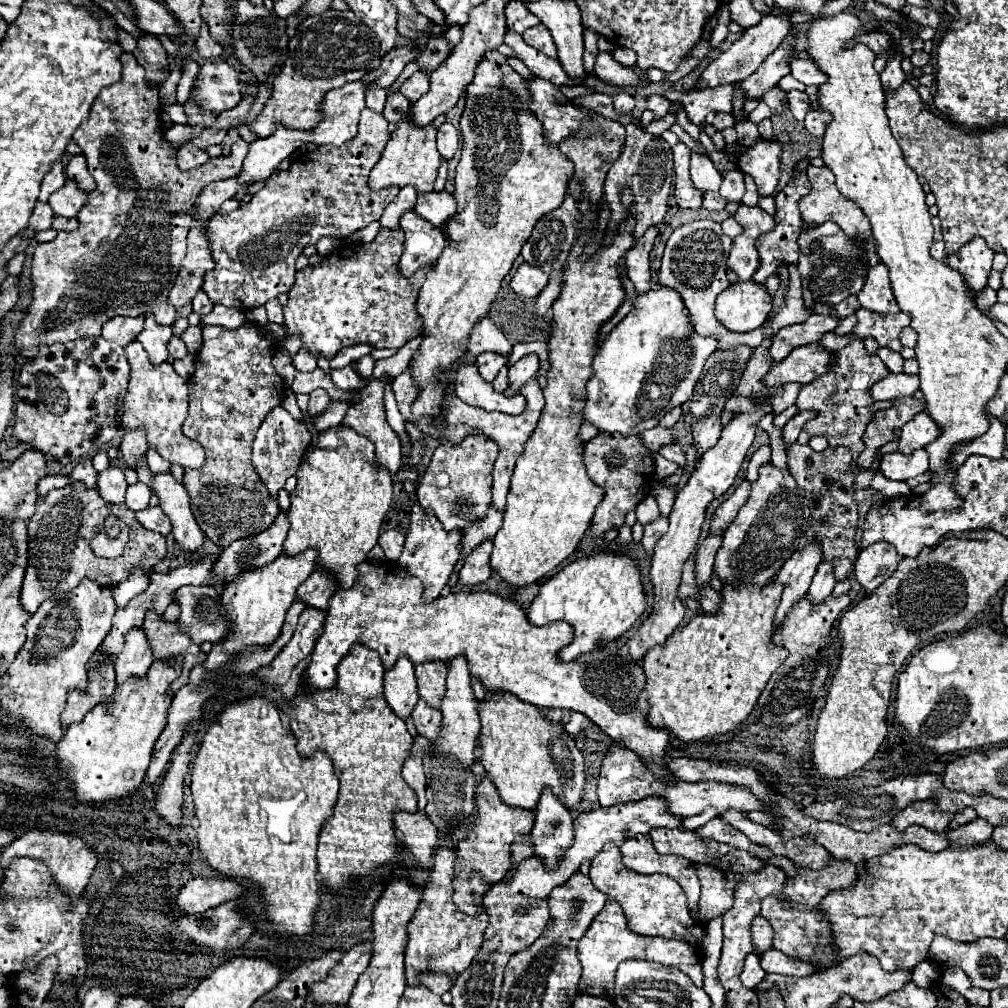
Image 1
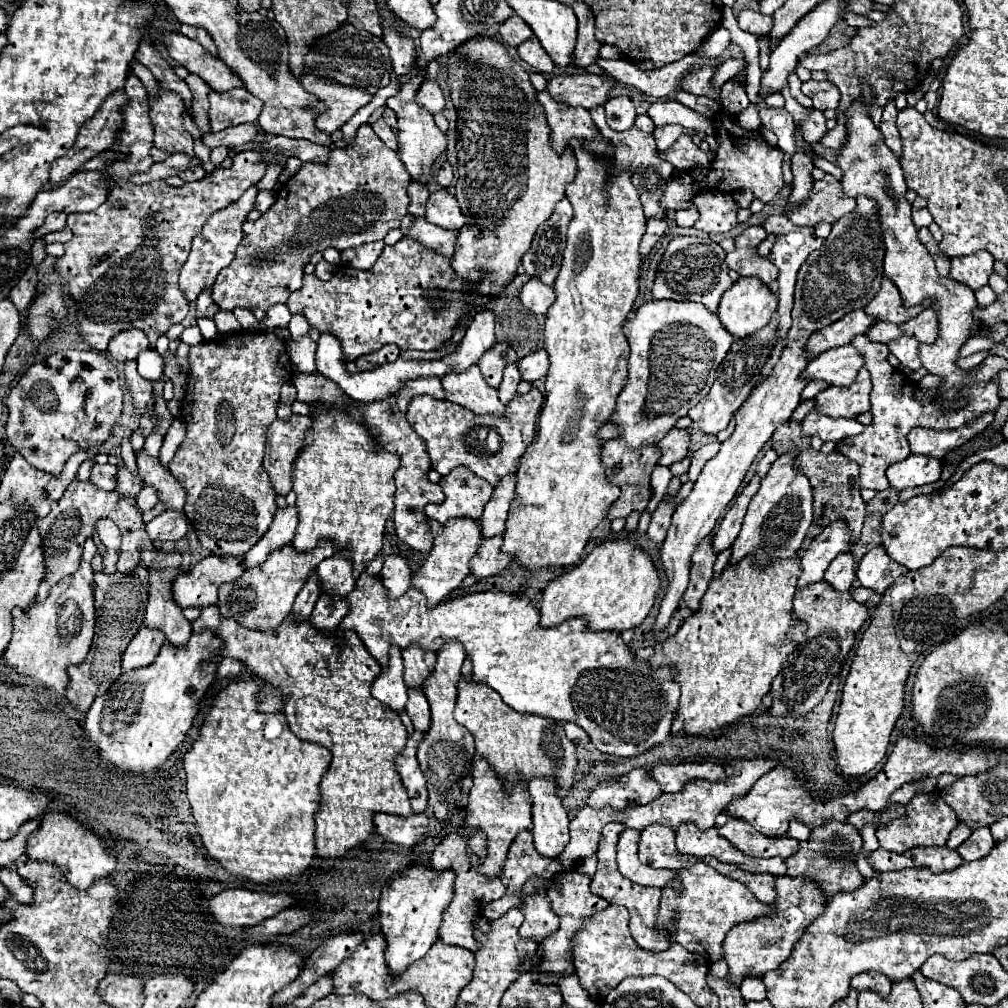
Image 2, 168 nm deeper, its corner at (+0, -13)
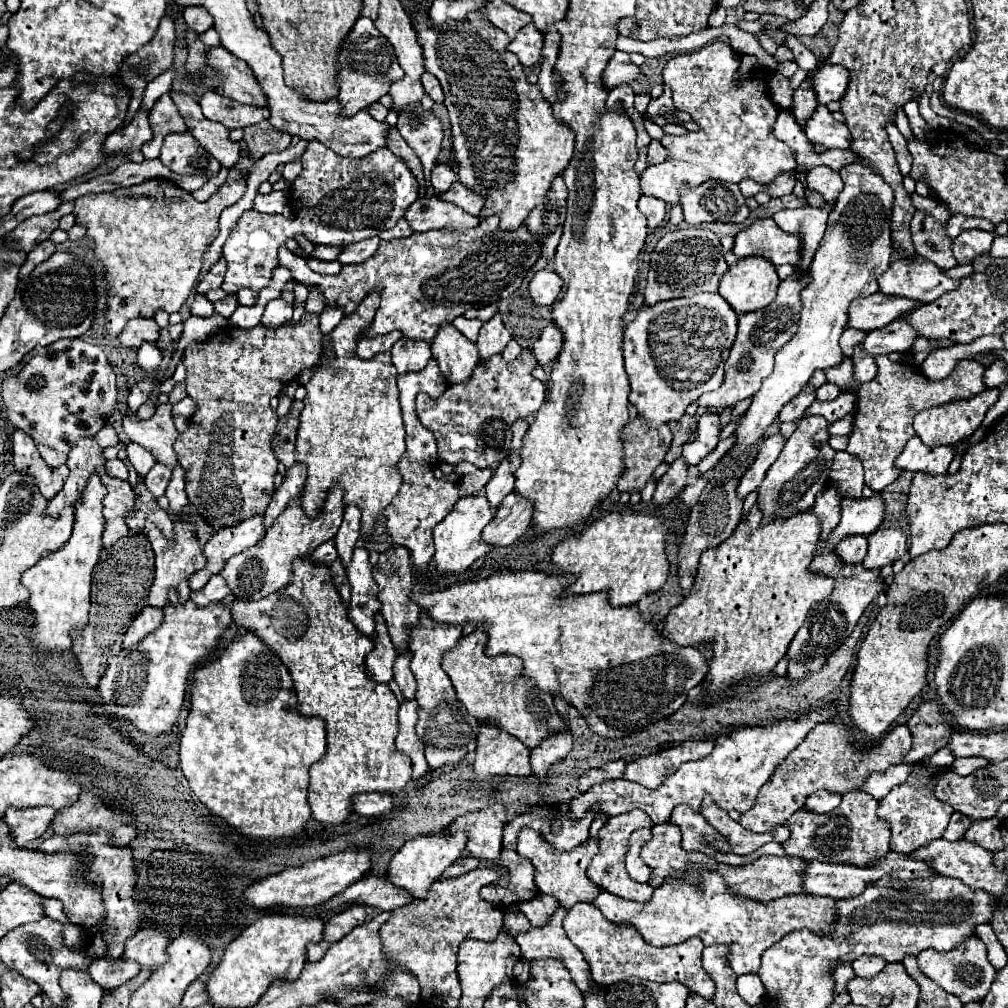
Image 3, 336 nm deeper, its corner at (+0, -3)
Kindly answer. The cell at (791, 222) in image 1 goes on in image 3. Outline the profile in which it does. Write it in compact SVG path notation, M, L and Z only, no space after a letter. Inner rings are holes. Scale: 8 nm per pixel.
M809 73L807 79L795 89L793 107L791 107L791 113L795 115L795 119L797 119L801 125L805 125L805 121L813 115L815 107L819 105L819 103L817 103L817 97L815 97L815 91L813 91L813 87L811 87L811 83L809 83L809 77L811 77L811 73Z

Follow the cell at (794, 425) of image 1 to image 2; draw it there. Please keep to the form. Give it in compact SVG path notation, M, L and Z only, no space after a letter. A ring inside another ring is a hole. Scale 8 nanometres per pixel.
M811 411L805 421L801 421L801 429L805 431L805 435L813 437L821 437L823 441L841 441L845 437L853 437L853 435L859 435L865 425L855 421L855 419L831 419L831 417L825 417L817 411Z

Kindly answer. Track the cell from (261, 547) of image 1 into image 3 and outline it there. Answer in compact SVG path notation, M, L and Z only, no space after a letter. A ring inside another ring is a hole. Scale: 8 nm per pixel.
M295 463L293 467L289 467L285 471L283 483L275 489L275 493L271 497L271 503L269 503L267 511L265 511L265 527L271 527L273 521L287 507L287 503L301 495L303 485L305 485L305 467L301 467L301 463Z

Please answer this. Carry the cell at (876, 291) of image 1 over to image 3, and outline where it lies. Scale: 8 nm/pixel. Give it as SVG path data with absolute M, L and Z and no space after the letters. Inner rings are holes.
M923 257L895 259L877 281L881 293L915 299L919 303L931 303L959 287L959 281L947 277L937 265Z

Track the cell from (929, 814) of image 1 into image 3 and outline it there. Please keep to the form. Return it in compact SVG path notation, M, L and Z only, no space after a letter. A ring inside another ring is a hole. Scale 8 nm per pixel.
M917 765L905 783L893 787L889 791L889 795L885 799L879 801L879 817L889 821L891 825L891 851L899 851L899 853L911 853L913 849L917 851L919 847L929 845L935 839L941 839L949 817L953 813L953 807L949 807L943 801L937 801L937 797L933 795L935 789L935 779L939 777L939 772L943 769L931 769L931 767L923 767Z

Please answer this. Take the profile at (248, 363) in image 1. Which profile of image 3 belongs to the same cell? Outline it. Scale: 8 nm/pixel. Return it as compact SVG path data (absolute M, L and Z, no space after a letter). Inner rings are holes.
M305 313L299 323L285 323L277 329L257 325L251 329L225 327L211 335L199 347L193 345L183 355L183 365L187 369L185 389L187 395L197 403L197 413L189 419L189 427L175 441L175 453L179 465L187 471L187 495L197 507L203 519L215 529L231 527L247 517L259 515L269 505L275 491L273 477L277 473L277 457L273 455L273 435L277 427L277 417L271 413L269 401L279 395L285 383L297 379L305 367L315 367L321 357L321 331L319 317Z

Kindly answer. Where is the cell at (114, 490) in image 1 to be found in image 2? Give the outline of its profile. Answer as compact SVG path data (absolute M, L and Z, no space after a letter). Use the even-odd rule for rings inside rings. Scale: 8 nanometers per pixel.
M119 467L115 491L121 493L121 497L135 497L141 491L141 479L139 479L139 475L131 475L125 467Z

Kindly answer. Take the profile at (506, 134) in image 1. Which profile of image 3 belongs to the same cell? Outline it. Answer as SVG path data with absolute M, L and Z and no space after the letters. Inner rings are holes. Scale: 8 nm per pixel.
M419 9L411 25L417 33L419 45L423 47L425 69L439 79L445 93L443 105L451 121L459 181L487 197L481 217L499 215L499 229L517 229L527 219L529 211L543 203L555 175L563 173L563 169L569 165L575 145L571 127L553 117L551 103L545 101L537 85L527 81L517 57L505 49L509 45L509 37L501 29L493 27L481 13L469 13L469 19L465 21L449 19L443 23L443 27L437 27L429 15Z

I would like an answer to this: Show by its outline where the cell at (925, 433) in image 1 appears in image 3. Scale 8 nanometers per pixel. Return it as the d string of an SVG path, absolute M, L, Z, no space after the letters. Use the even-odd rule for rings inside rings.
M985 389L983 393L975 395L973 399L959 399L959 401L941 405L941 407L925 409L925 411L915 415L915 423L913 423L915 433L925 445L957 445L963 437L973 435L981 427L981 421L985 417L987 409L991 405L995 405L997 399L999 399L997 389Z

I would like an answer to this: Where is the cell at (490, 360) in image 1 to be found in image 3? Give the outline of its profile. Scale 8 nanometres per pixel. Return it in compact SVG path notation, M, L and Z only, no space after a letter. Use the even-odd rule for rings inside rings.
M497 313L479 331L477 347L479 347L481 359L489 359L491 355L501 353L509 341L511 341L511 333L505 329L505 325L501 321L501 315Z

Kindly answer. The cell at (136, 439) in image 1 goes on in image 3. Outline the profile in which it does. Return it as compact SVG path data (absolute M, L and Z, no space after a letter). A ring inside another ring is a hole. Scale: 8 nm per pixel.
M227 295L225 299L221 299L221 301L215 301L215 311L219 313L219 315L223 315L223 317L231 317L233 315L233 311L239 307L239 303L237 303L237 295Z

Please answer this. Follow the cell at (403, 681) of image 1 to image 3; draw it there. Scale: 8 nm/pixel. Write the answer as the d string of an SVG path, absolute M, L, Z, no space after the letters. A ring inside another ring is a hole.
M375 615L375 649L365 657L365 673L375 683L389 683L393 679L393 661L397 651L389 639L387 625L383 617Z

